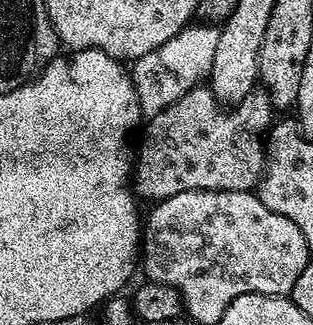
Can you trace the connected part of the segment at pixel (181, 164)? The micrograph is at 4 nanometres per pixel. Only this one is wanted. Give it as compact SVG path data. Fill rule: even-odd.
M208 86L192 87L183 93L183 97L179 97L179 101L167 105L163 113L152 116L144 124L145 136L141 139L141 151L139 147L135 159L132 186L142 200L145 198L153 199L152 201L175 197L175 193L188 191L253 191L265 173L267 151L263 146L263 136L274 122L275 108L263 89L254 89L247 97L226 109L217 102Z

